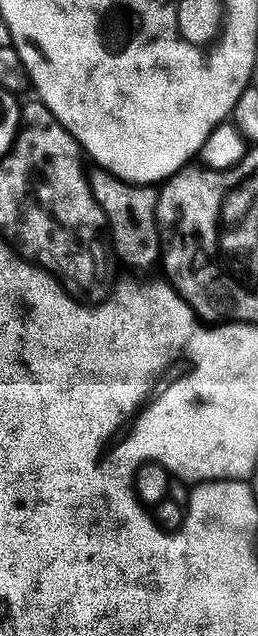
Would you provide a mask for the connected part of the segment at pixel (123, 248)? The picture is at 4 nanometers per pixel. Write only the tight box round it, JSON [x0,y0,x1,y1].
[88,168,162,266]

